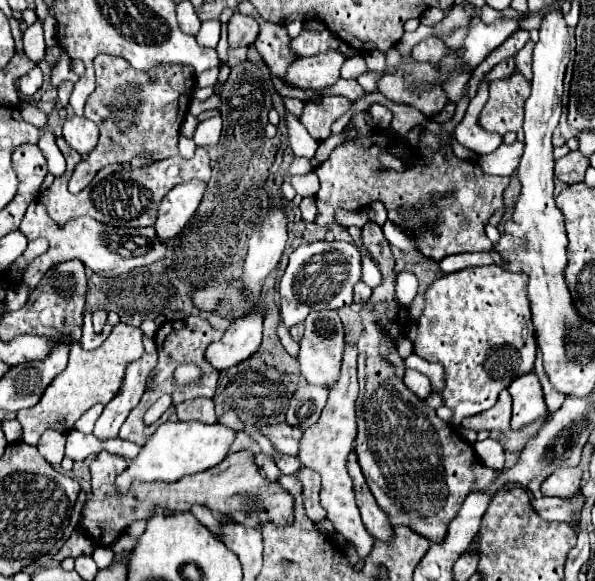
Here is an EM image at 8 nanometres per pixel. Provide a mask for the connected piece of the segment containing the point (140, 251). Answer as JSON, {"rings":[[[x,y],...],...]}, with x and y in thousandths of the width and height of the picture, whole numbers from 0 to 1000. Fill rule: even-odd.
{"rings":[[[54,346],[47,353],[47,363],[34,384],[34,398],[47,411],[74,408],[84,418],[84,429],[74,439],[61,442],[40,463],[40,484],[50,491],[50,497],[61,494],[67,477],[84,460],[108,453],[108,449],[121,449],[121,446],[138,449],[145,460],[151,460],[158,470],[165,470],[171,477],[202,477],[229,460],[269,449],[279,439],[279,418],[269,411],[262,418],[262,394],[259,391],[242,391],[242,394],[205,391],[205,394],[198,394],[198,391],[185,391],[185,387],[168,387],[168,380],[155,380],[155,373],[131,373],[128,380],[118,380],[114,387],[101,391],[81,373],[81,367],[77,367],[74,353],[67,353],[67,346]]]}

